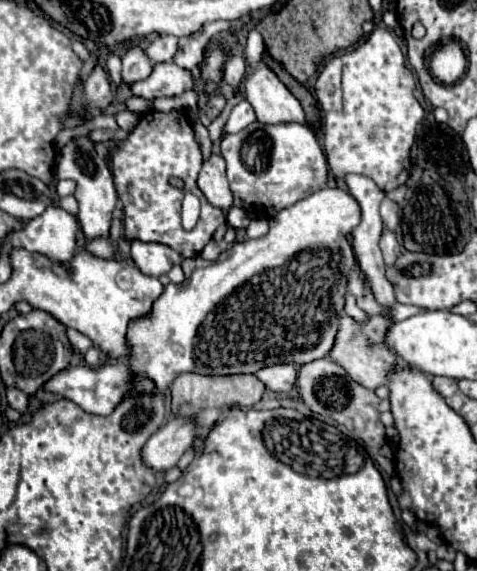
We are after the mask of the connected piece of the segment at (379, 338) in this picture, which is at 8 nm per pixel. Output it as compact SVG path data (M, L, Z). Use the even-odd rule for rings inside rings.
M374 315L366 327L360 327L354 323L354 319L350 317L342 317L340 319L340 331L338 331L338 337L336 337L336 343L334 343L334 349L330 351L330 357L342 365L346 369L346 373L358 383L358 385L364 385L366 389L378 389L382 385L388 383L388 373L398 369L398 359L396 355L384 347L384 333L388 329L390 321L382 315ZM368 341L372 341L374 345L368 345Z

